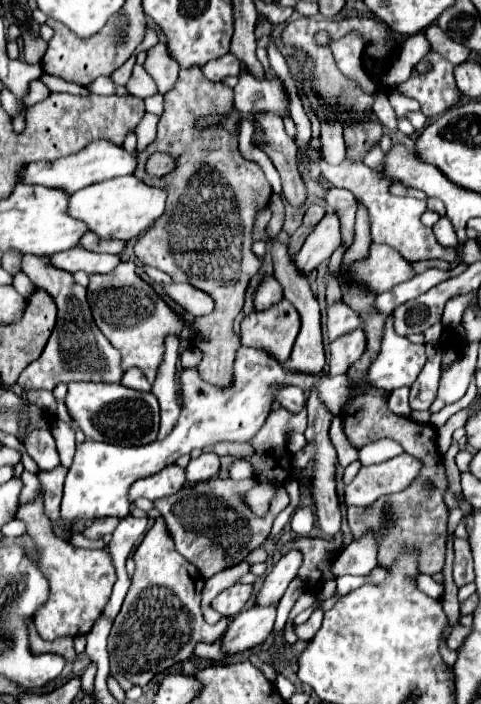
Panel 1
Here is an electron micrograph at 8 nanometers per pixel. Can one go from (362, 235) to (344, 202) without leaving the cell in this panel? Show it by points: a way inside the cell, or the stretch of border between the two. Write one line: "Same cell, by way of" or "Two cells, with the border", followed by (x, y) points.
Two cells, with the border (346, 251), (353, 245), (356, 224), (356, 211), (358, 210), (358, 203)

